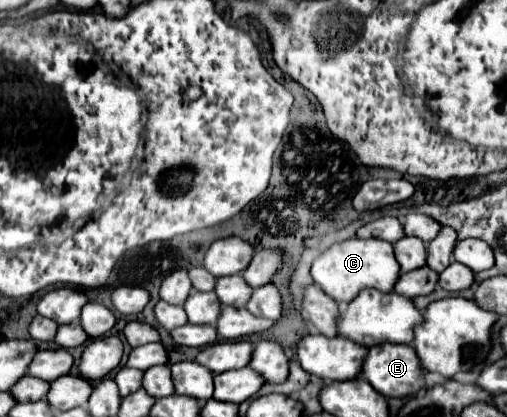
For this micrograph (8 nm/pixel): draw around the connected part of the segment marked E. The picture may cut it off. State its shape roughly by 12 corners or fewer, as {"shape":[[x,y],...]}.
{"shape":[[414,347],[368,351],[362,377],[384,397],[426,389]]}

